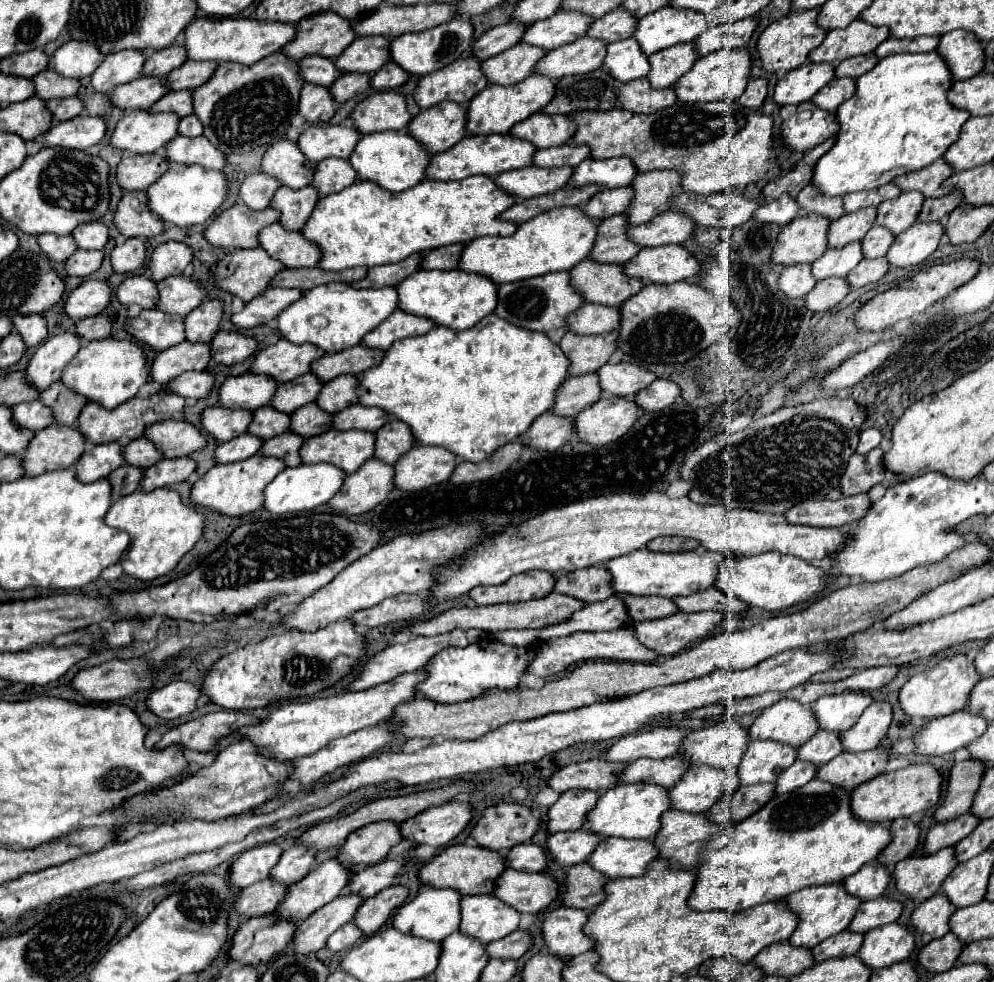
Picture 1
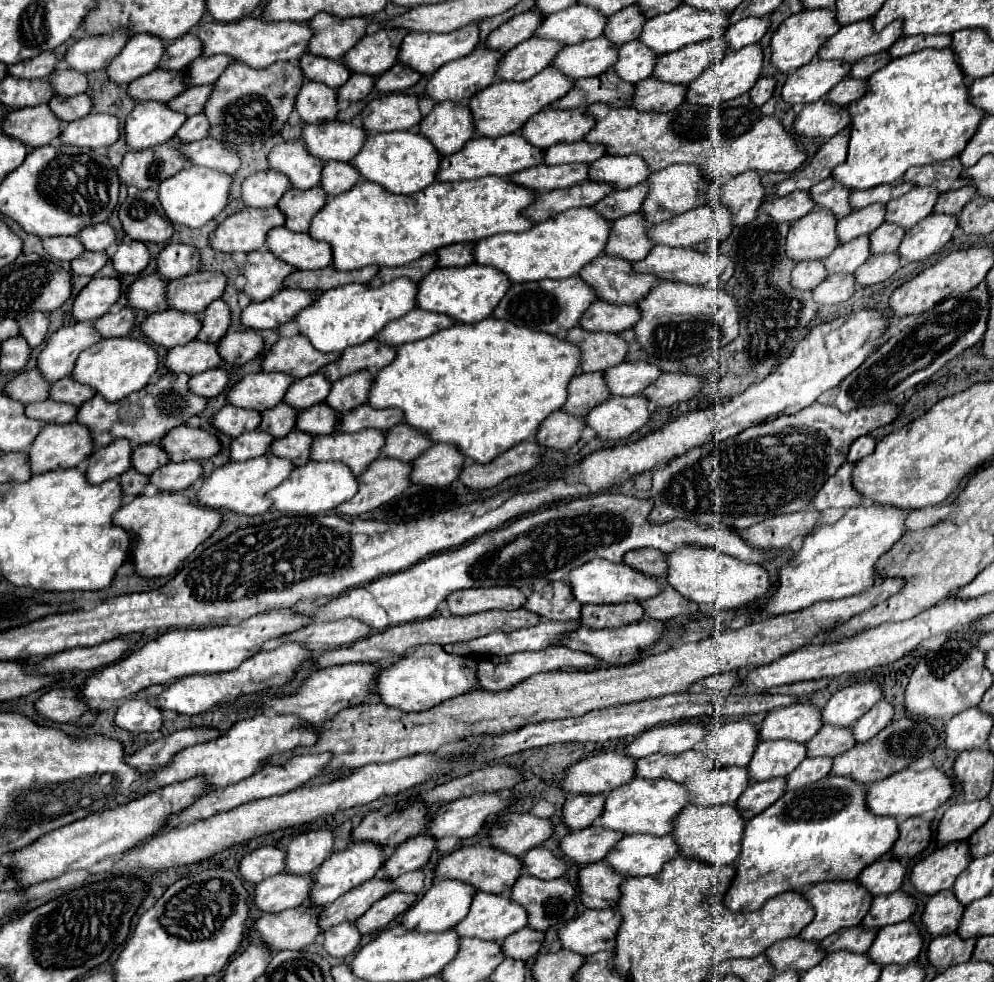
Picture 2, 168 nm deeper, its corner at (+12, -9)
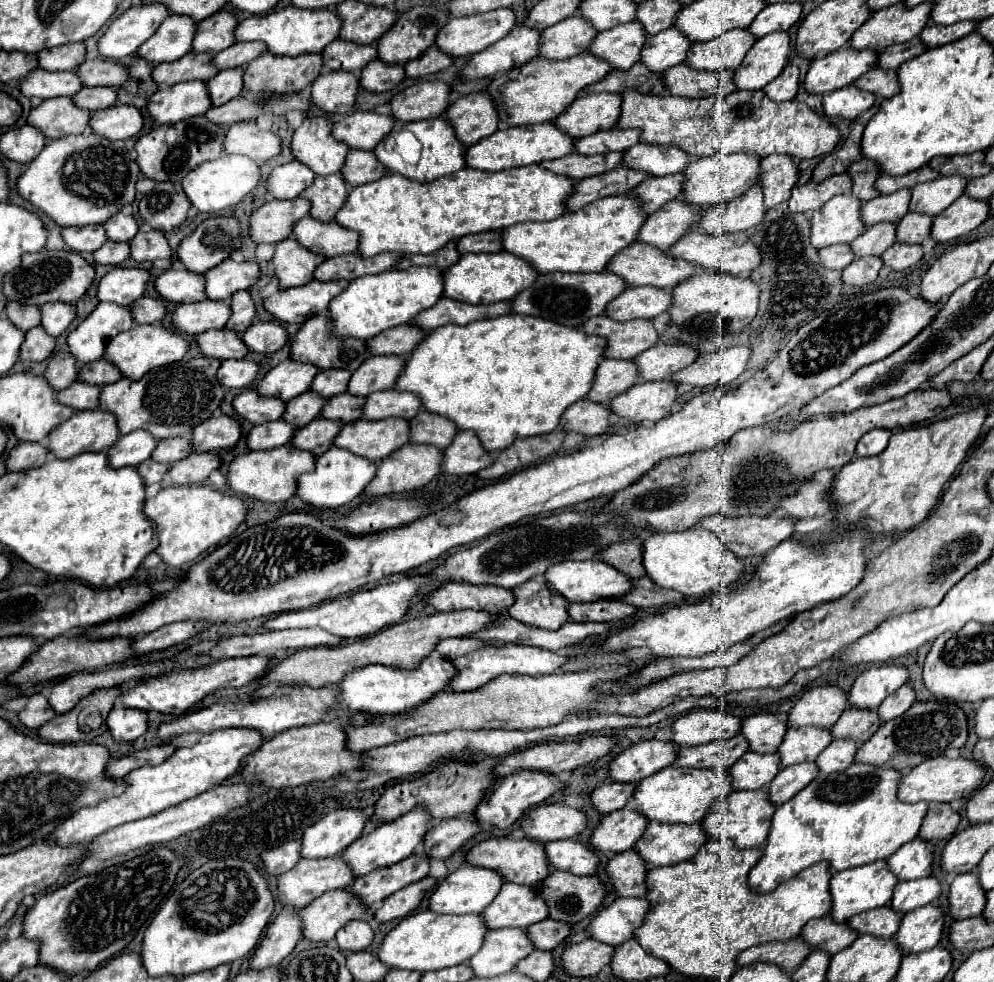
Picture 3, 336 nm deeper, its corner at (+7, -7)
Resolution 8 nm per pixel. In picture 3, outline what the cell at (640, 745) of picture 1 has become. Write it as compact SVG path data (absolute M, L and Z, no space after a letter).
M691 710L673 722L667 740L677 746L709 744L739 734L739 724L741 718L723 710Z

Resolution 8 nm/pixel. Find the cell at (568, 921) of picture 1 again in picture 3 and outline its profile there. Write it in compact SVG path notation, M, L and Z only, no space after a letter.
M617 898L593 916L587 934L597 942L619 946L633 936L647 910L649 904L645 898Z

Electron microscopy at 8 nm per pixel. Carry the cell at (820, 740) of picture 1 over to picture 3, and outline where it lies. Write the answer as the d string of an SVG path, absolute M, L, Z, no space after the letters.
M847 708L841 718L829 728L833 738L853 740L863 744L879 728L879 718L875 712L859 712L859 708Z

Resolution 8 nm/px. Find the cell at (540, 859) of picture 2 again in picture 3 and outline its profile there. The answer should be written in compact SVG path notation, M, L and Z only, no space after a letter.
M577 840L547 842L545 852L549 858L549 866L553 870L571 872L575 876L595 874L599 864L599 858L595 856L595 852Z

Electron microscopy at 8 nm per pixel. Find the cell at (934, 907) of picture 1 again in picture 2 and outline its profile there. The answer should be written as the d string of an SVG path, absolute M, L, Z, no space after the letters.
M942 890L942 894L934 894L926 910L922 914L922 922L932 936L946 936L958 930L960 918L964 914L964 906L956 900L952 890Z

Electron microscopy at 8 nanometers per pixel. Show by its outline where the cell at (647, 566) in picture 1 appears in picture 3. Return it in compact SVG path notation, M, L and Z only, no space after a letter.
M567 560L563 564L555 564L555 568L549 568L549 572L545 572L545 578L549 586L559 594L567 596L569 602L595 602L599 598L619 598L633 590L633 580L603 560Z

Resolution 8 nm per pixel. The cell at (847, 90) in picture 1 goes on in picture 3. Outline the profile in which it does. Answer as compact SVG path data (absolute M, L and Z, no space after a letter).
M871 68L867 74L863 74L859 80L855 80L853 86L859 90L867 90L879 98L889 98L899 92L897 72L887 72L881 68Z

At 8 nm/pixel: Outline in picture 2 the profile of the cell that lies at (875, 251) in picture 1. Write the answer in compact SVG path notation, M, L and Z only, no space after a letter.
M884 222L878 230L874 230L870 234L870 248L872 254L886 254L886 252L896 252L902 238L906 236L906 228L898 226L898 224L890 224Z

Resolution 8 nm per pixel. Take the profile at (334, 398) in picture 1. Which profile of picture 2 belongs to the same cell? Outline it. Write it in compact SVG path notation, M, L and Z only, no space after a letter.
M360 370L360 372L348 374L332 384L332 390L330 390L326 402L338 412L340 410L348 412L366 402L366 394L370 392L370 382L374 382L372 372Z

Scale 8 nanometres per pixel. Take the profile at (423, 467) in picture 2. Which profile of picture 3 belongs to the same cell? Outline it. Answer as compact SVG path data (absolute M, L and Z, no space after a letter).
M457 432L453 442L443 450L441 472L453 476L477 474L479 470L491 464L489 452L483 452L479 440L475 440L473 432Z

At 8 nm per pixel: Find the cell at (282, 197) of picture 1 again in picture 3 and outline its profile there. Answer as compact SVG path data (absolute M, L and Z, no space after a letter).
M341 174L331 176L319 176L315 182L299 194L301 198L311 202L311 218L319 222L331 222L335 218L335 212L343 206L347 198L347 184Z

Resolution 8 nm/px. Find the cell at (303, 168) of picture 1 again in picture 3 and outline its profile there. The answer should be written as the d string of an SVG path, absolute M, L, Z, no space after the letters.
M305 118L291 140L293 158L309 166L315 176L337 174L347 150L347 146L331 138L331 120L327 118Z

